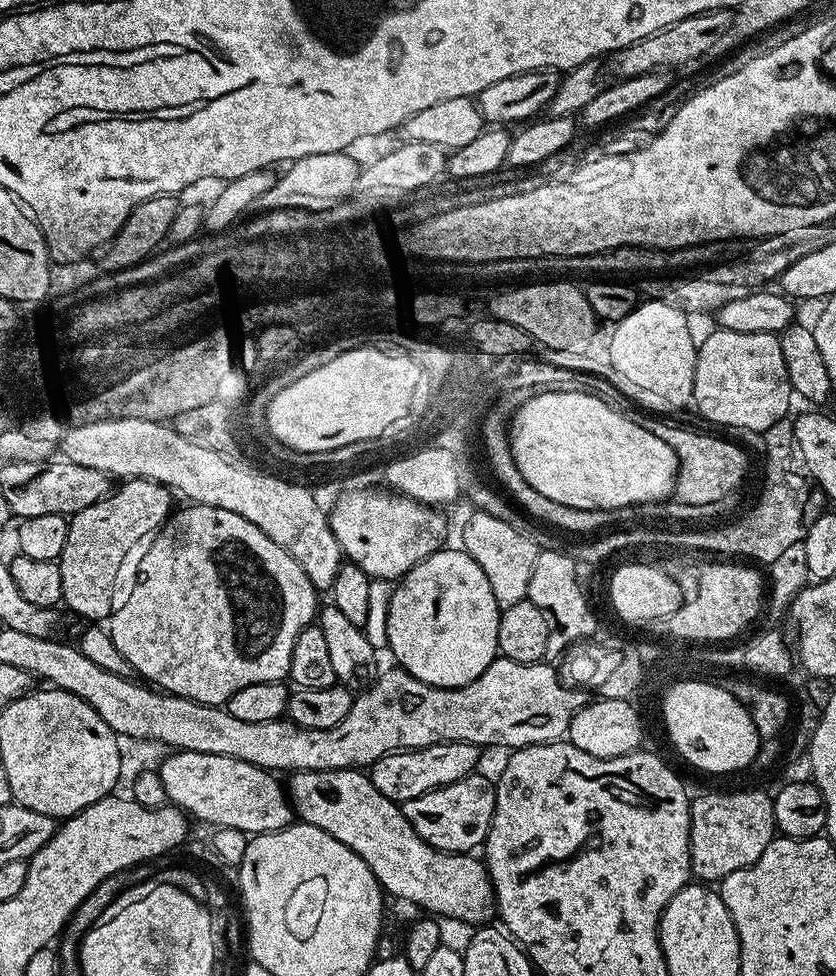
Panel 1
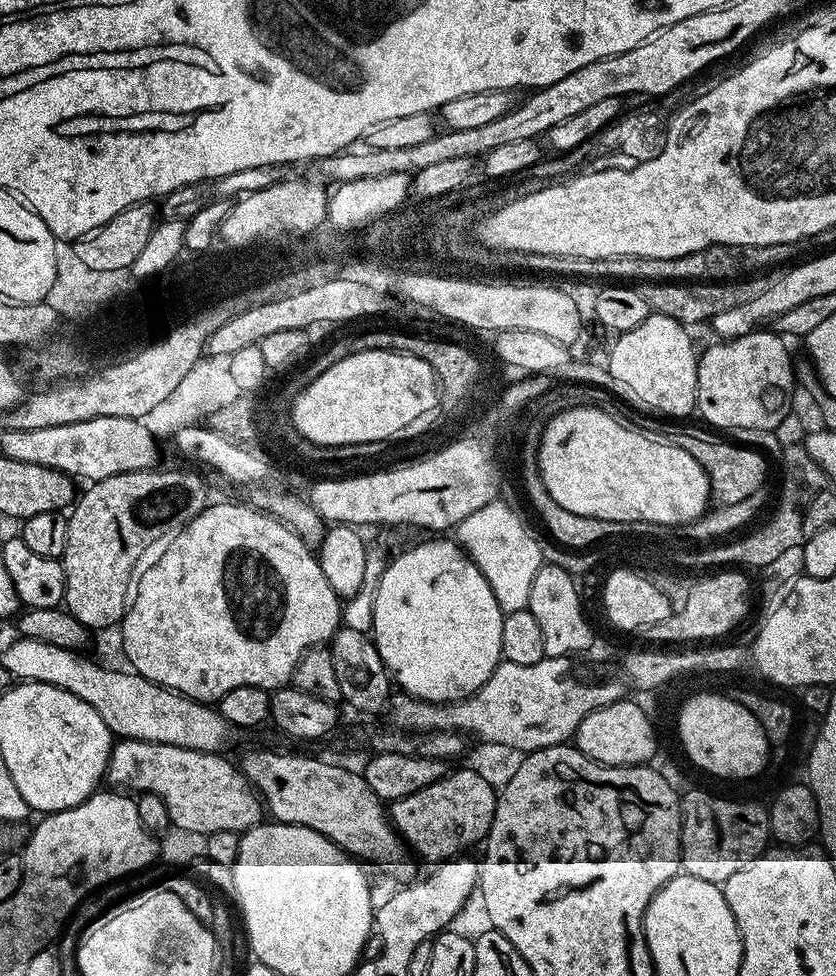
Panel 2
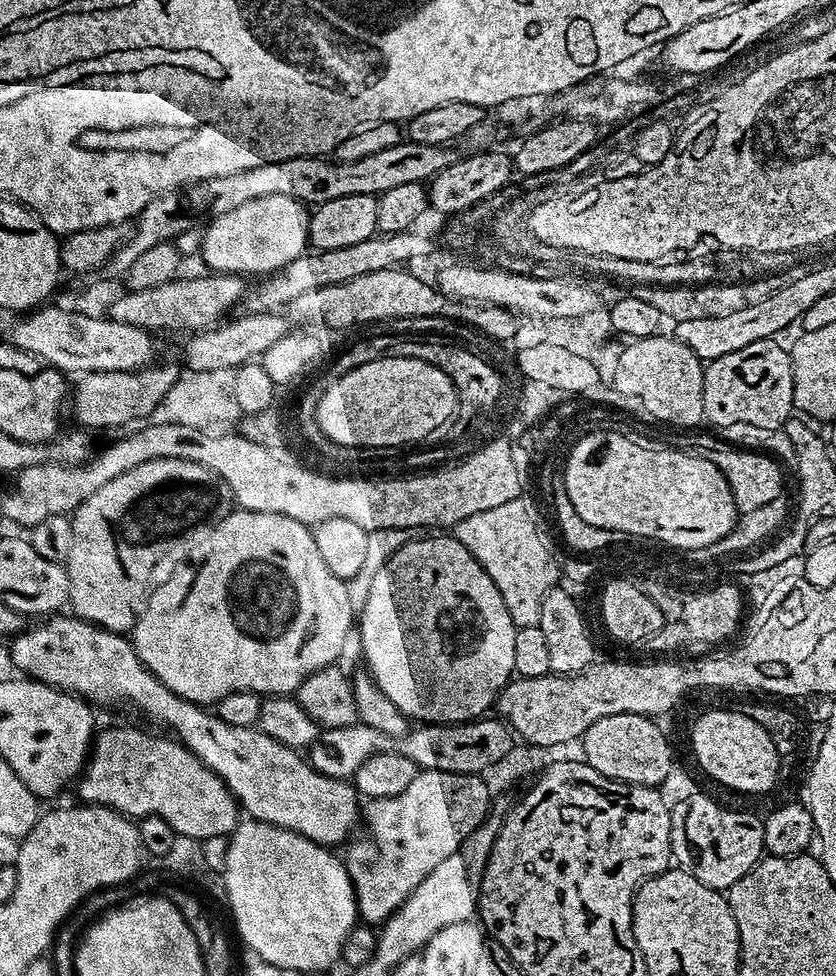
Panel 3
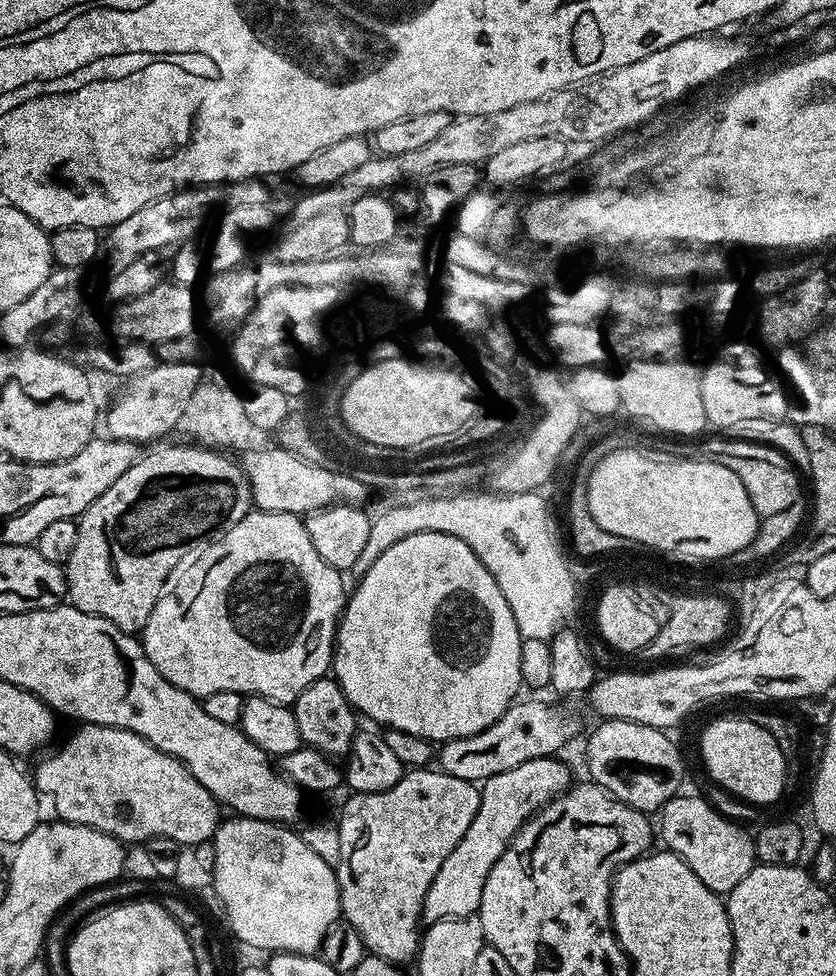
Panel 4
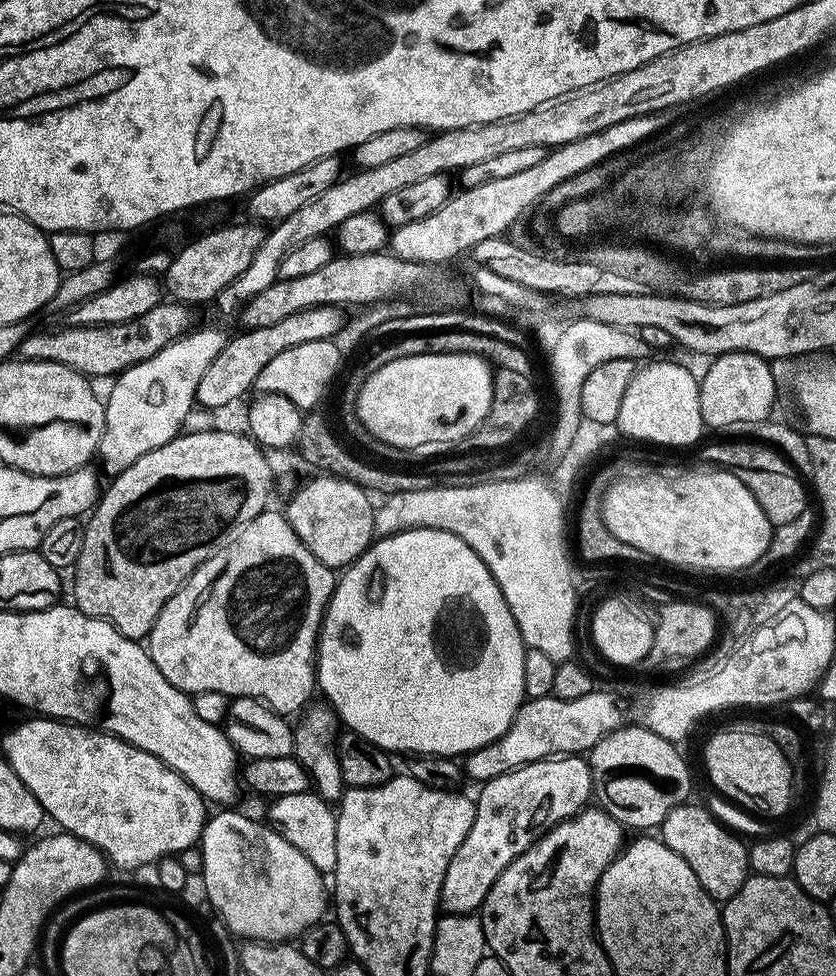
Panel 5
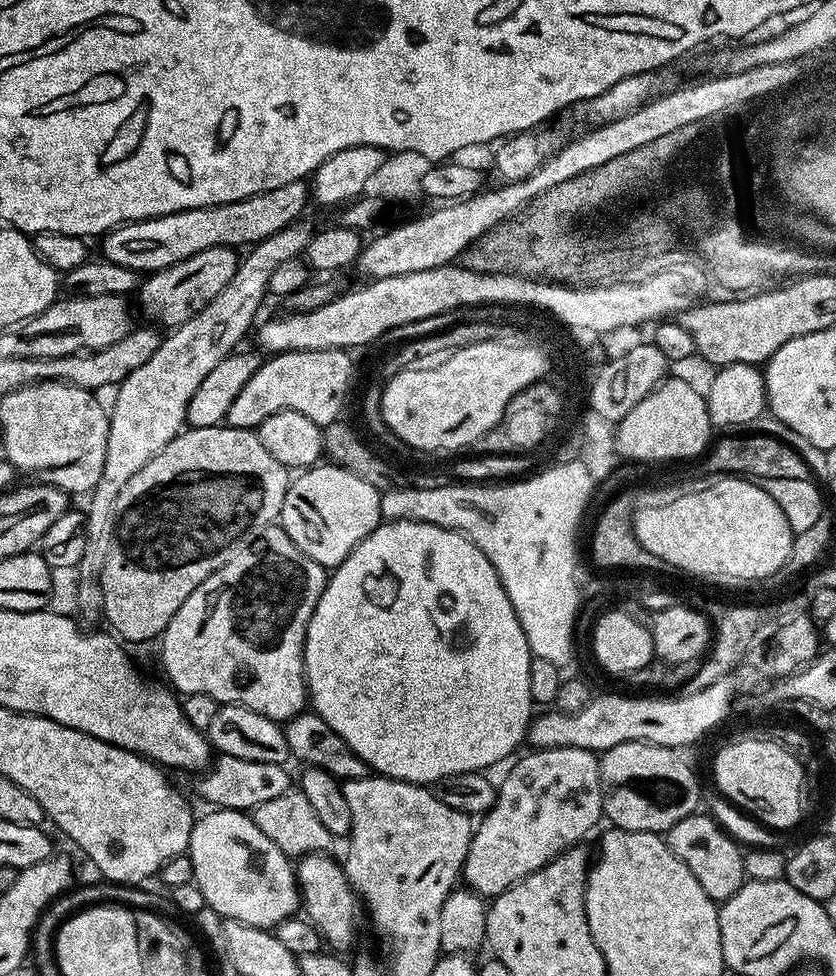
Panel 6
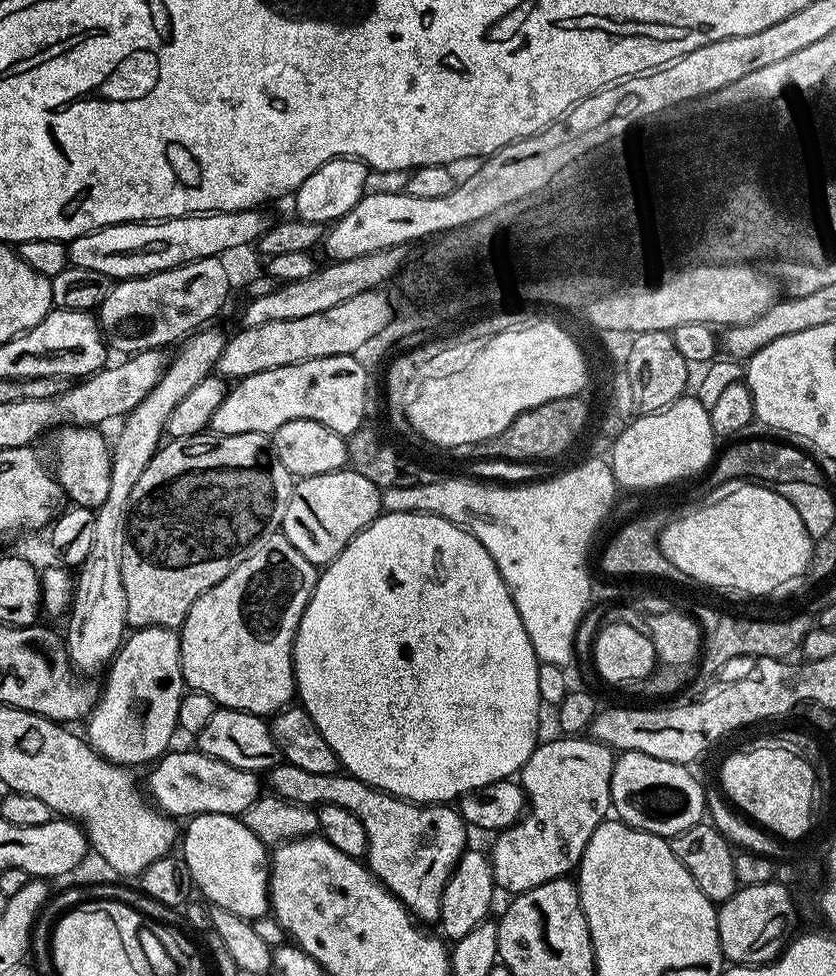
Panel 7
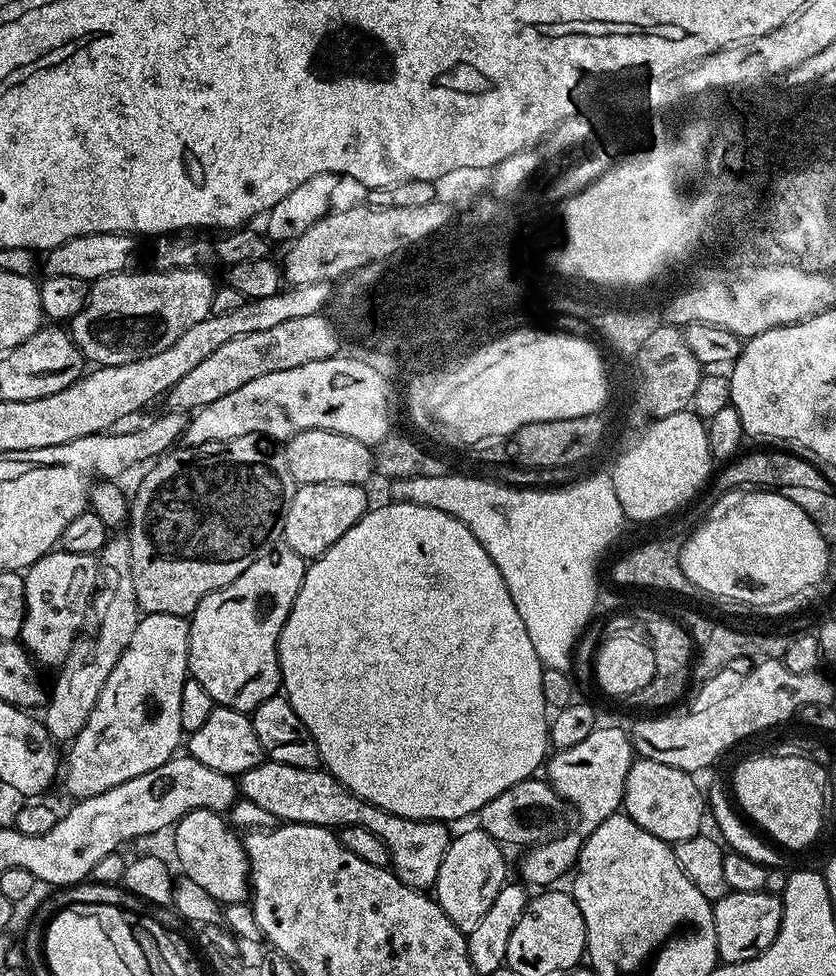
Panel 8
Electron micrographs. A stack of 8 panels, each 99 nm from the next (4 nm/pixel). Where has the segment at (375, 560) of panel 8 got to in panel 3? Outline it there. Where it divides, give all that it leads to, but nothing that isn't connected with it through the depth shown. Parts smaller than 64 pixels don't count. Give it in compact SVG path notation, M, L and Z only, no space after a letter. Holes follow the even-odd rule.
M432 534L429 540L412 540L404 544L376 573L368 584L368 593L364 596L364 605L358 608L358 636L360 632L360 652L364 655L366 671L372 681L382 690L382 694L400 713L412 722L427 722L430 724L463 724L470 720L483 717L487 708L491 709L496 703L496 697L501 689L514 676L513 640L516 633L516 624L510 618L510 610L506 610L506 602L502 602L502 594L498 594L498 586L486 574L486 570L456 540L452 534Z

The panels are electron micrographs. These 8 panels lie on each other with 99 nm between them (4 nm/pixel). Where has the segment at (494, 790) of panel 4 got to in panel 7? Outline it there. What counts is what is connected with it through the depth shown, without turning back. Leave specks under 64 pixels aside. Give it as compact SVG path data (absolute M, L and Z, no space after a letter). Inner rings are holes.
M591 738L560 739L564 740L537 743L518 773L526 811L515 824L495 833L490 851L492 876L497 889L505 888L508 894L534 890L542 882L567 877L568 871L579 865L590 834L609 815L613 749Z

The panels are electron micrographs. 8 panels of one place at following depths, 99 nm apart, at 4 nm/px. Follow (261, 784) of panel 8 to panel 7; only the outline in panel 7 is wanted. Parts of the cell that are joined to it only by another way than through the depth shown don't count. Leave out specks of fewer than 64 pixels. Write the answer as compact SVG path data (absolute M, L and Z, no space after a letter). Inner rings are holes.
M287 762L277 763L276 767L267 773L267 779L272 783L271 791L284 800L307 806L333 804L350 810L350 814L354 814L358 822L366 826L366 838L368 839L366 863L369 870L408 907L408 911L417 921L439 921L442 890L446 886L448 875L469 847L470 829L455 807L448 804L412 804L408 800L399 800L396 796L379 792L377 788L372 788L366 782L356 780L350 775L310 774L306 770L294 771L292 765Z

